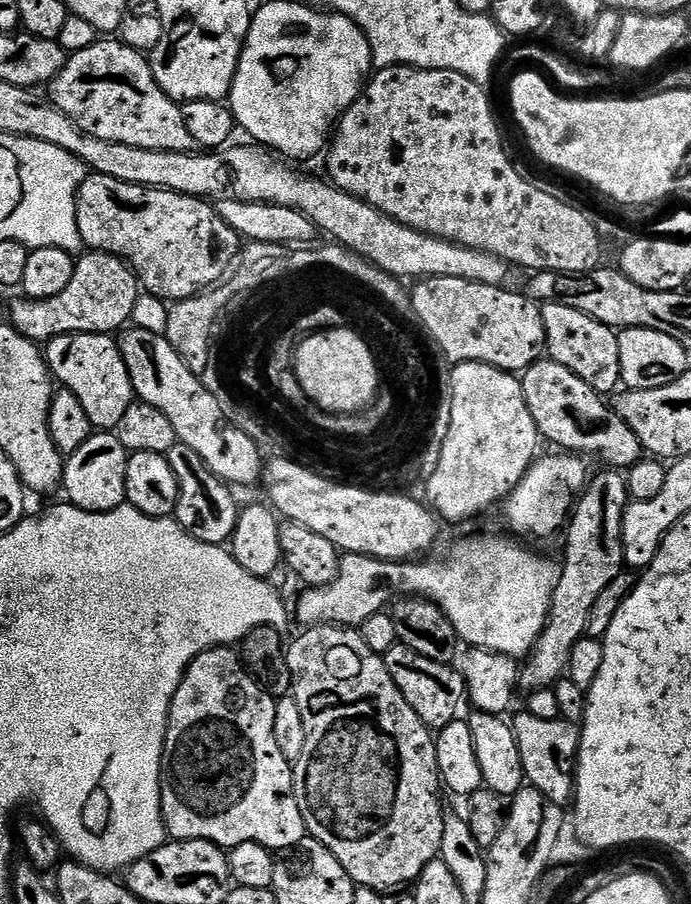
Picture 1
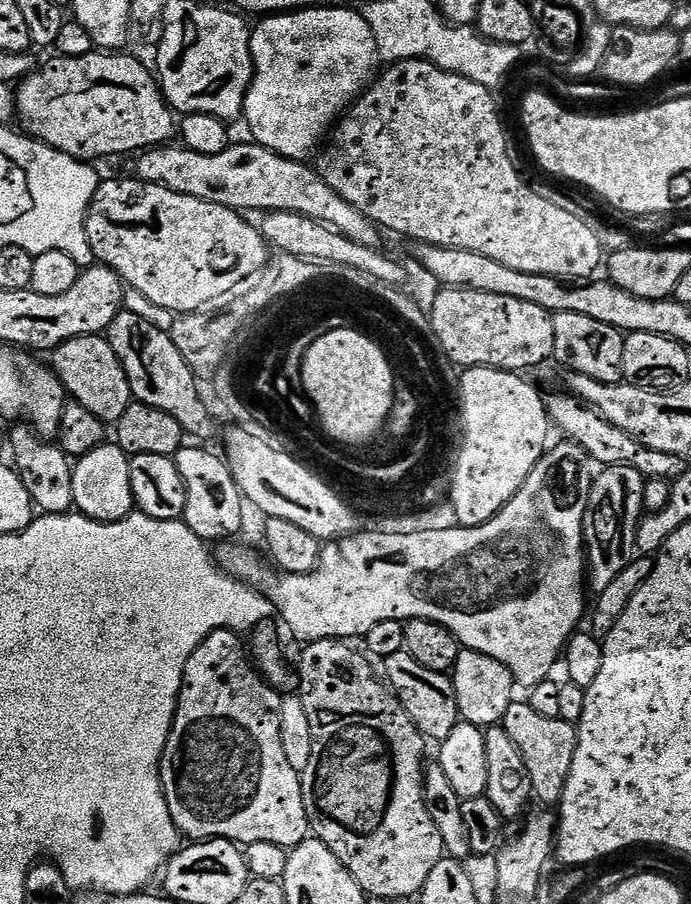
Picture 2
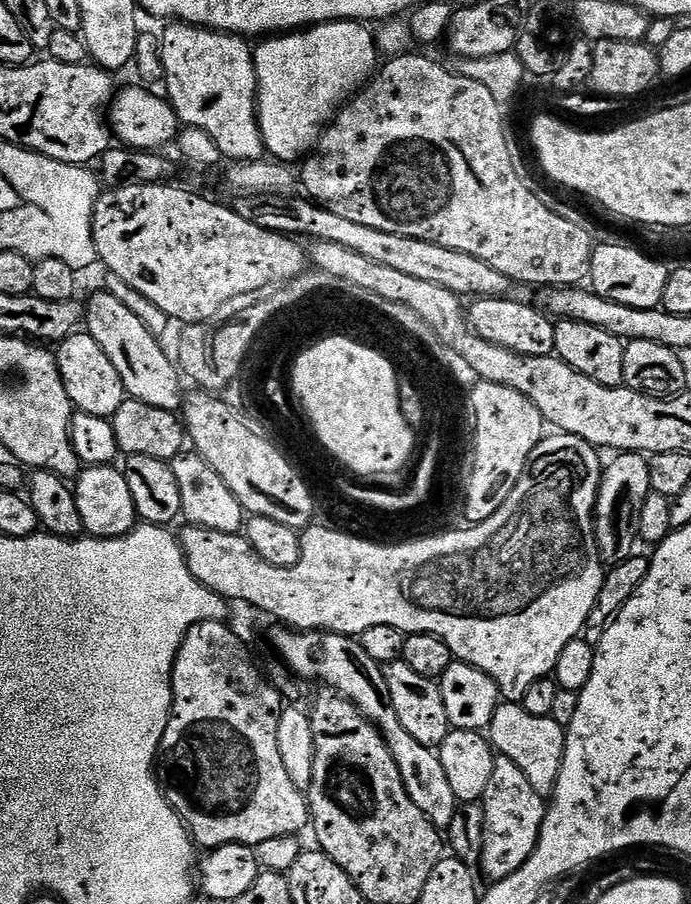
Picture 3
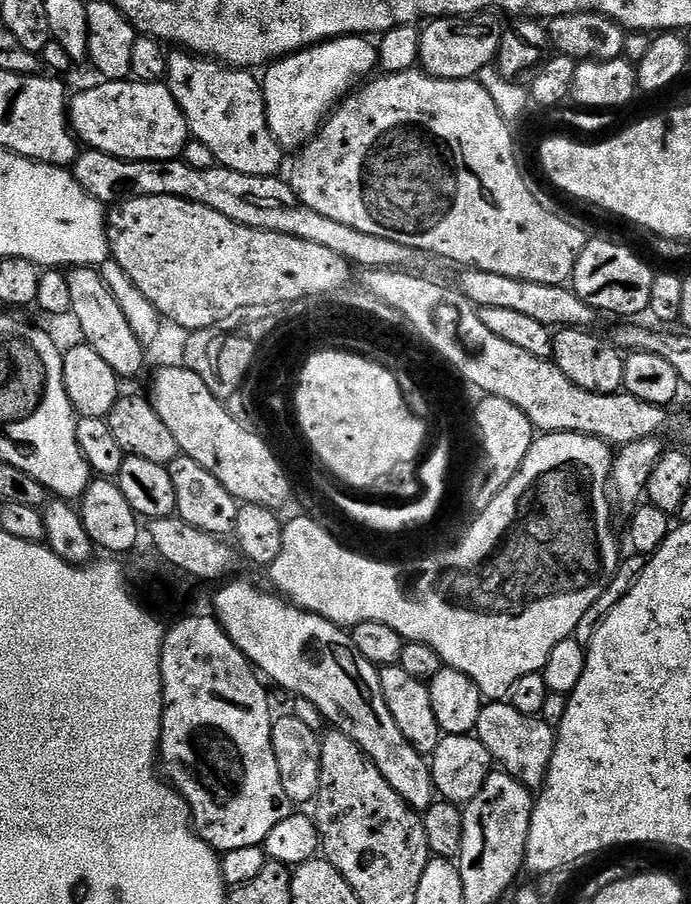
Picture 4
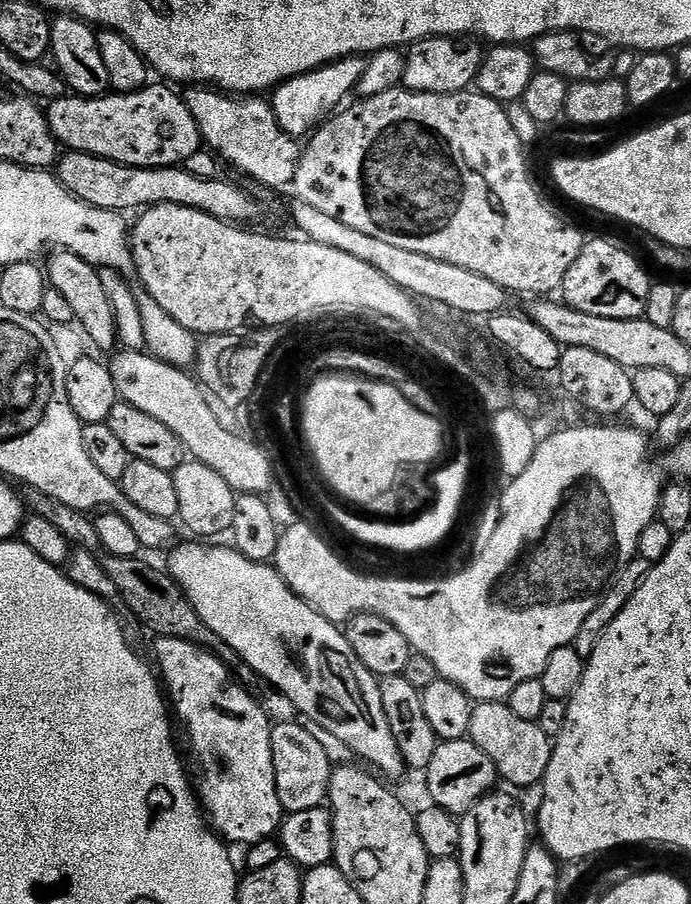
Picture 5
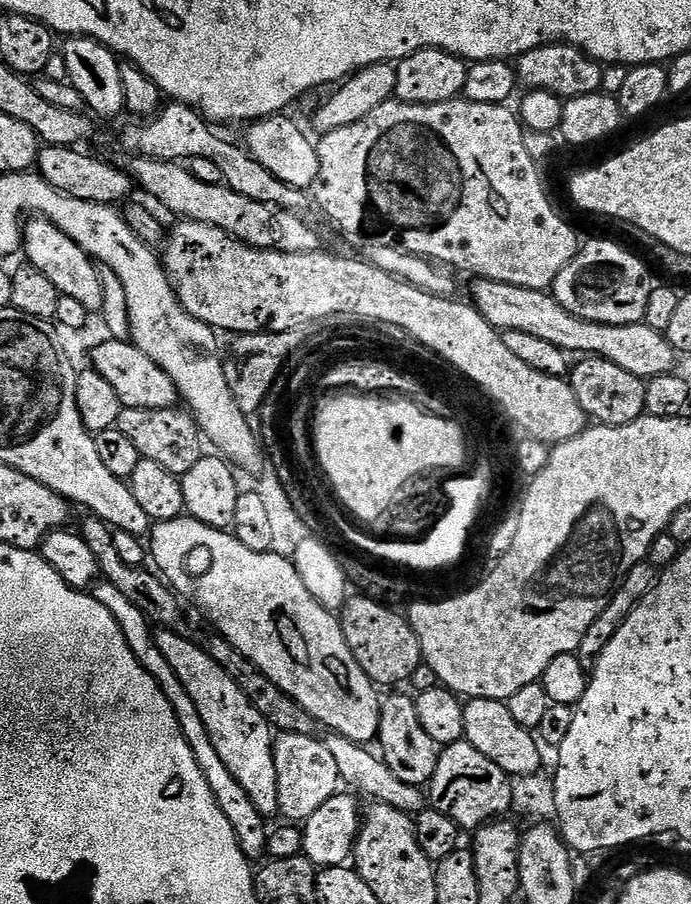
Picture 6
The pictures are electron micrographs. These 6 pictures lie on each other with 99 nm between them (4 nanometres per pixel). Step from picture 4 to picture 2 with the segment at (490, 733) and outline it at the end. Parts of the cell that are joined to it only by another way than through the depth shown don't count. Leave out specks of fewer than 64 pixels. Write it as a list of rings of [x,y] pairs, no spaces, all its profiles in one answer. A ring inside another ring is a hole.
[[[514,702],[506,710],[502,726],[510,736],[510,742],[518,746],[522,762],[526,762],[533,797],[537,801],[540,799],[544,803],[541,805],[544,806],[559,805],[576,749],[576,724],[568,724],[558,716],[546,718],[543,714],[538,714],[538,710],[534,710],[527,702]]]

